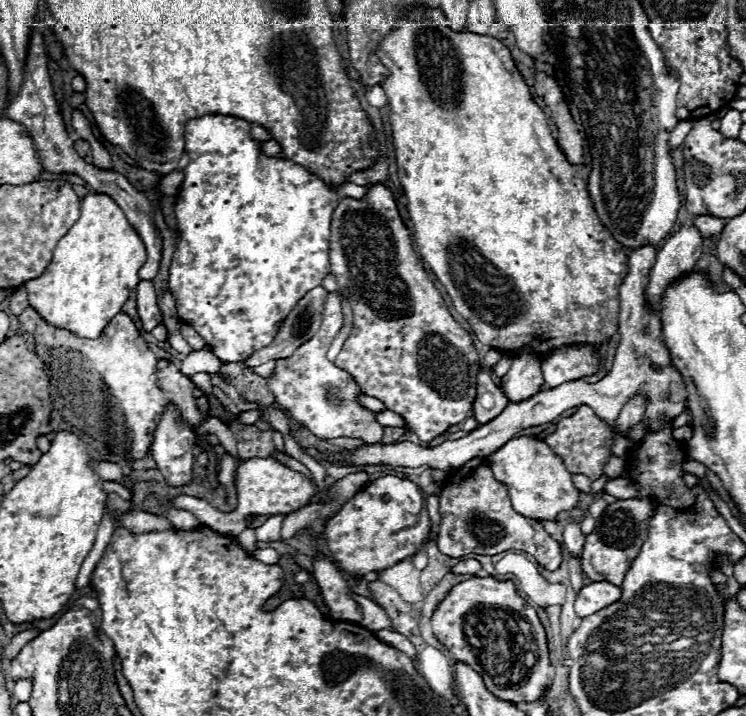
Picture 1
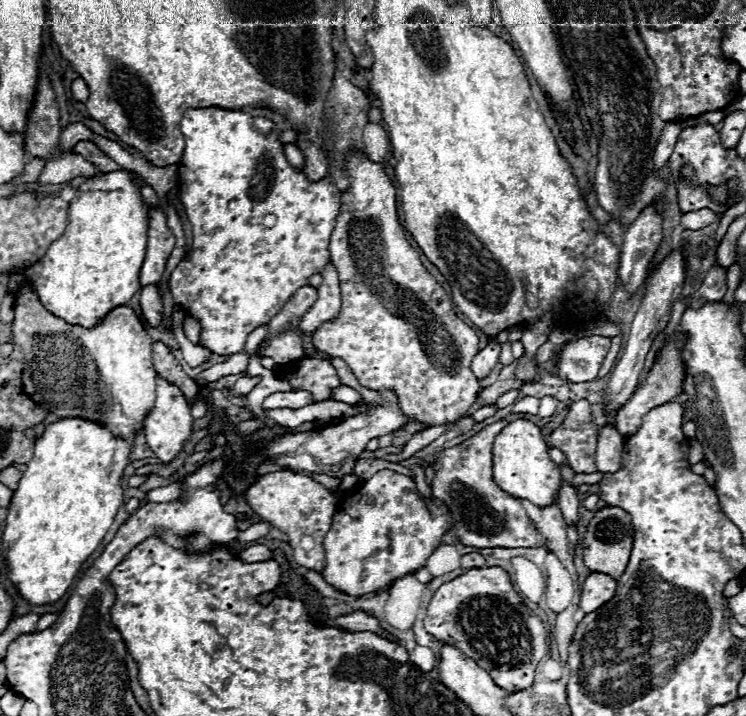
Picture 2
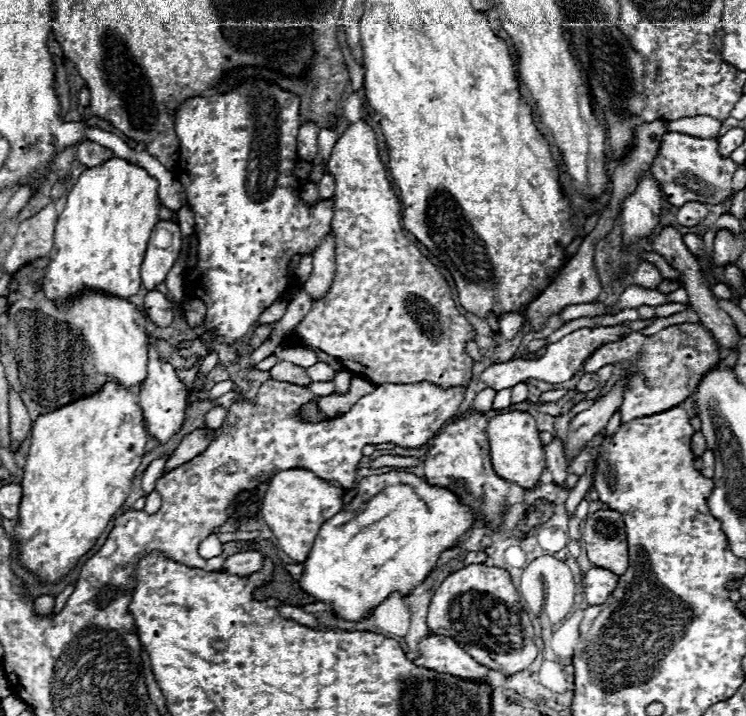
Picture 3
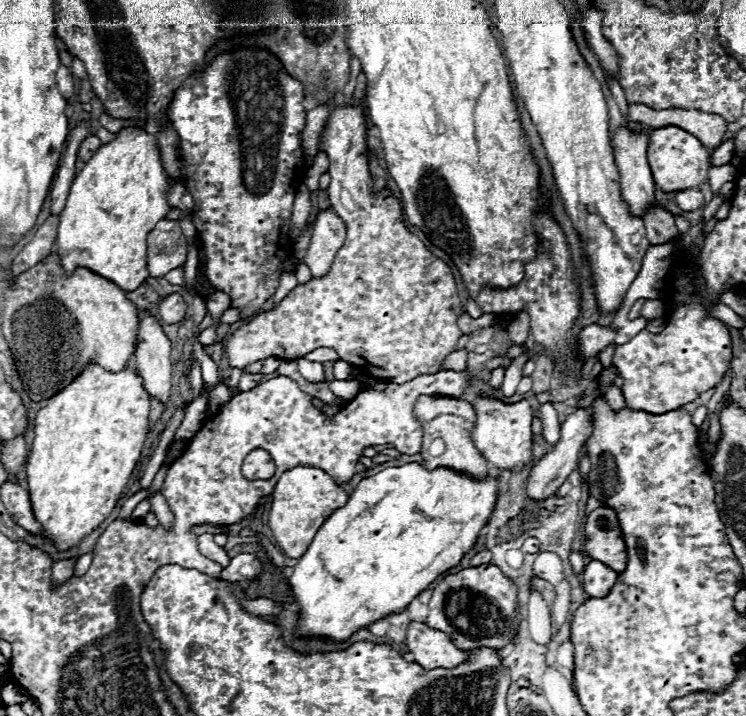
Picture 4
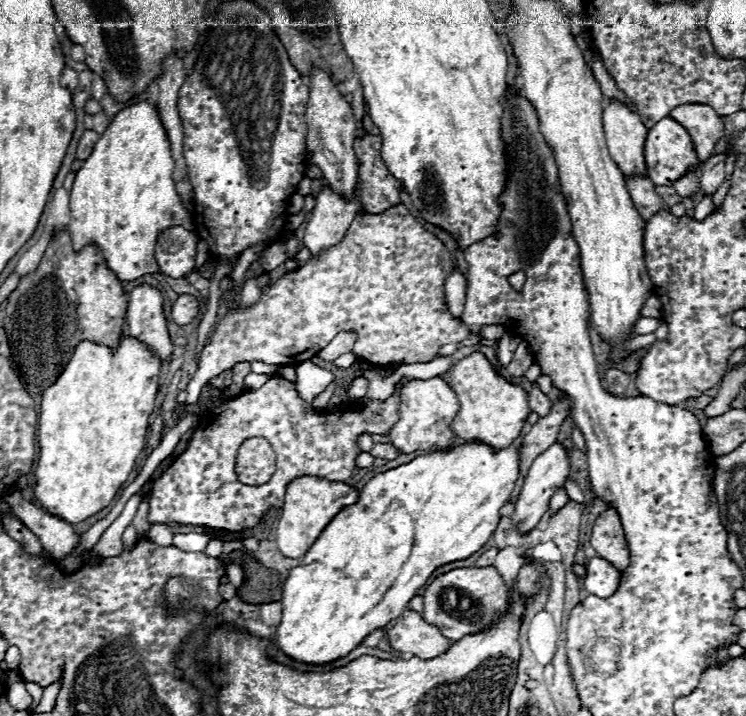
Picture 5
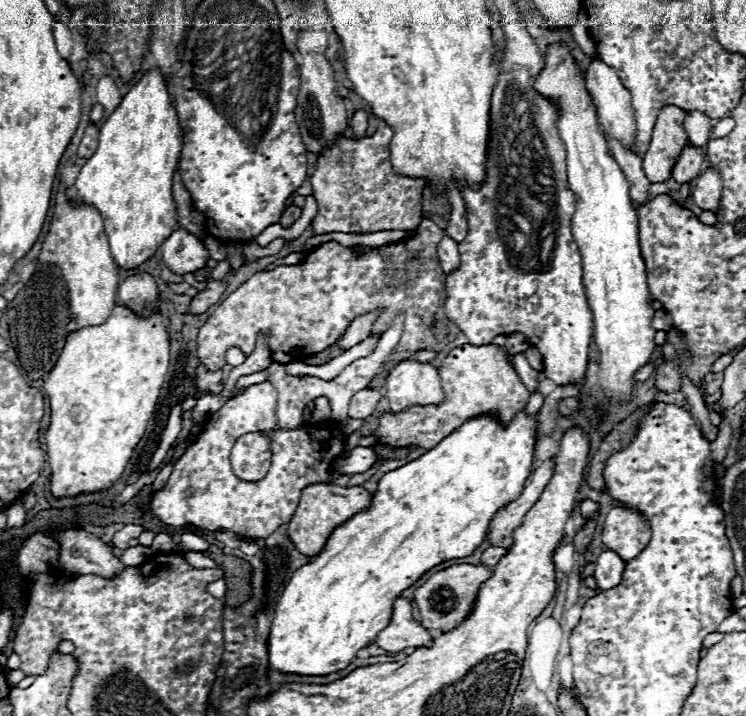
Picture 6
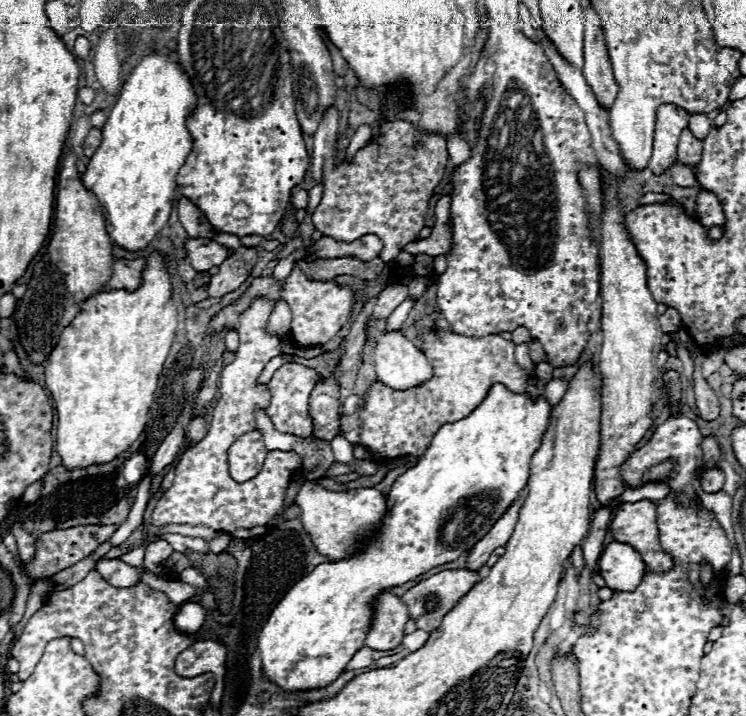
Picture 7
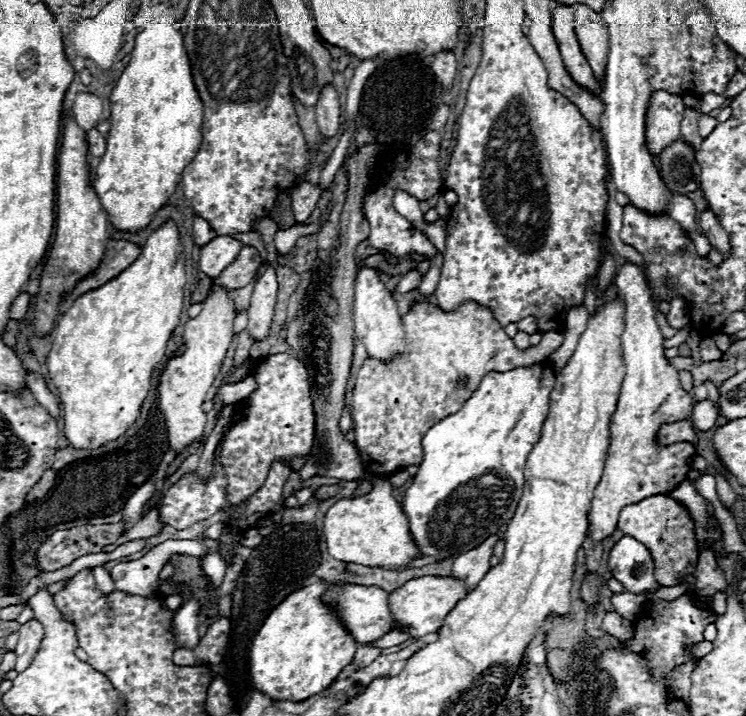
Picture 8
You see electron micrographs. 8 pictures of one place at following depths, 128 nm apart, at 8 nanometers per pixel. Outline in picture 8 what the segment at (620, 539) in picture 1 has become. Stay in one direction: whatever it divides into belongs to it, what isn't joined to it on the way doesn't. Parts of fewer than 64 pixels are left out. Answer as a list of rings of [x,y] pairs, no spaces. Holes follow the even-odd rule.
[[[656,494],[640,500],[638,504],[628,504],[620,510],[618,530],[624,536],[632,536],[642,542],[654,560],[654,578],[662,586],[676,586],[684,576],[692,574],[696,568],[698,548],[692,532],[692,520],[682,504],[666,494]]]

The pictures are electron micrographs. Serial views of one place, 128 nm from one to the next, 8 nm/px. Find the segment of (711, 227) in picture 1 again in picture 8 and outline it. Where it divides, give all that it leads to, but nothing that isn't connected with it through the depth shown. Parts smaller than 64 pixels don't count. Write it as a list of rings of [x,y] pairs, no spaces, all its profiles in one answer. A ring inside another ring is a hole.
[[[690,108],[684,110],[684,120],[680,122],[680,136],[682,140],[686,140],[686,144],[690,144],[698,152],[702,144],[702,138],[698,134],[698,114]]]

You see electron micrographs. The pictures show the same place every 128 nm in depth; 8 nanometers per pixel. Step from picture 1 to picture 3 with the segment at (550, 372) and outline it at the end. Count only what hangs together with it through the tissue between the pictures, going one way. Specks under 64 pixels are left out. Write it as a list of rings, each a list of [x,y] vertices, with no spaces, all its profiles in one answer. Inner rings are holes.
[[[676,324],[650,336],[630,332],[618,342],[606,342],[588,356],[586,364],[582,364],[580,370],[598,372],[606,364],[620,364],[622,368],[626,368],[638,352],[642,352],[642,358],[636,364],[636,376],[632,378],[620,406],[622,422],[630,422],[640,416],[652,416],[682,404],[694,392],[702,374],[716,366],[720,360],[720,348],[702,324]]]

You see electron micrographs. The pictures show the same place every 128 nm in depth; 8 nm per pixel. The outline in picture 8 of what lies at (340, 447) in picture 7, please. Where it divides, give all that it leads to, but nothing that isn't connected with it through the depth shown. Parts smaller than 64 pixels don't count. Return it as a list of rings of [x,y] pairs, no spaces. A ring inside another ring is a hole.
[[[362,474],[362,480],[372,482],[372,490],[364,496],[342,498],[332,504],[324,516],[324,538],[328,544],[328,554],[342,562],[356,562],[362,566],[388,566],[402,568],[410,564],[418,548],[408,532],[408,520],[402,514],[400,504],[392,496],[390,480],[382,476]]]

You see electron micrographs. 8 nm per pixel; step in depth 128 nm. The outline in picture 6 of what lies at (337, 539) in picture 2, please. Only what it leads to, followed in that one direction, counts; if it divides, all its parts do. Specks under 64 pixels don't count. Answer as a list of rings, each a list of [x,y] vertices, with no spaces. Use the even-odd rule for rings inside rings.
[[[520,412],[506,430],[490,416],[480,416],[468,420],[420,458],[384,474],[372,496],[372,504],[336,526],[322,552],[300,566],[280,594],[268,638],[272,668],[302,676],[324,676],[346,668],[354,654],[372,644],[390,624],[394,602],[406,588],[416,584],[436,564],[470,556],[486,540],[498,508],[504,508],[522,492],[530,474],[534,444],[534,416],[530,418],[526,412]]]

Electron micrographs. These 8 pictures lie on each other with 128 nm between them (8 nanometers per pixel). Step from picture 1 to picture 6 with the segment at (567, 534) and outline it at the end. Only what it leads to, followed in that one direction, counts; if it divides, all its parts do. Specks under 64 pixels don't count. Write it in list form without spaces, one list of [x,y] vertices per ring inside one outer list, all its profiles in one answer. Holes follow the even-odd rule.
[[[522,352],[514,356],[514,366],[516,366],[516,372],[518,372],[520,380],[522,380],[522,382],[526,384],[526,388],[530,390],[530,394],[536,392],[536,388],[538,388],[538,384],[540,384],[540,382],[538,382],[538,372],[530,368],[530,364],[528,364],[528,360],[524,358]]]

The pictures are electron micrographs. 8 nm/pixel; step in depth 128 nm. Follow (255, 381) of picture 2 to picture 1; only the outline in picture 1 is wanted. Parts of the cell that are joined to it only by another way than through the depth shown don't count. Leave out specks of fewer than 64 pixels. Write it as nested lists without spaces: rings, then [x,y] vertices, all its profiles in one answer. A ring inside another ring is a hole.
[[[328,294],[322,316],[322,326],[316,336],[302,344],[292,356],[278,360],[276,374],[268,380],[268,388],[290,418],[320,438],[360,438],[368,444],[380,442],[384,426],[378,424],[374,412],[360,406],[358,398],[350,398],[362,394],[360,384],[348,372],[342,372],[326,358],[326,350],[344,326],[344,314],[336,294]]]

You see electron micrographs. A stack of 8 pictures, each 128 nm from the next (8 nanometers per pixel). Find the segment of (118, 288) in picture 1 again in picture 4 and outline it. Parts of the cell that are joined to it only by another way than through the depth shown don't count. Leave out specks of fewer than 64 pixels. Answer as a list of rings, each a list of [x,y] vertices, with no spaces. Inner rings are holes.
[[[126,128],[118,134],[116,140],[100,146],[92,160],[86,162],[84,168],[76,174],[66,198],[66,206],[58,218],[56,254],[60,256],[60,264],[66,276],[82,266],[114,282],[124,292],[136,290],[150,276],[146,266],[146,236],[154,230],[156,222],[164,220],[172,210],[166,200],[166,190],[168,176],[160,162],[156,138],[152,134],[146,134],[140,128]]]

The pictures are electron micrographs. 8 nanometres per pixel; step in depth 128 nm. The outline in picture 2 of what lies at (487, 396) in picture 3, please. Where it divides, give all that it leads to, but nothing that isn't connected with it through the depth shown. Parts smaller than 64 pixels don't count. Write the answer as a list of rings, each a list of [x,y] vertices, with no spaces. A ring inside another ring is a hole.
[[[438,426],[438,428],[426,428],[426,430],[418,430],[414,436],[412,436],[412,440],[406,444],[406,448],[402,451],[402,453],[398,454],[387,454],[382,457],[383,460],[390,462],[400,462],[405,459],[409,459],[414,452],[418,452],[418,450],[422,450],[424,446],[428,446],[434,438],[438,438],[442,432],[446,432],[446,430],[450,430],[452,426]]]

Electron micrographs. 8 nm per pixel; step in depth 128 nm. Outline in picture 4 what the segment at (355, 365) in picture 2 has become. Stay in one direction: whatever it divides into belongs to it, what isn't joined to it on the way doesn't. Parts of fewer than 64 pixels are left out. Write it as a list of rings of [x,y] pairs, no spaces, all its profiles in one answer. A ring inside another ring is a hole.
[[[340,106],[332,110],[330,124],[324,126],[320,136],[320,148],[328,152],[332,176],[328,198],[332,210],[346,222],[346,240],[340,246],[330,272],[322,278],[312,278],[304,286],[296,286],[280,304],[270,312],[262,312],[244,322],[226,342],[226,354],[232,368],[246,368],[252,362],[266,360],[270,356],[282,360],[300,358],[316,348],[334,348],[338,356],[362,358],[346,360],[352,368],[370,374],[374,380],[404,384],[420,374],[434,374],[442,370],[442,362],[450,352],[456,352],[456,344],[462,336],[458,328],[460,298],[454,288],[454,276],[450,268],[438,260],[426,246],[404,226],[404,212],[400,200],[392,190],[384,188],[374,192],[374,180],[368,168],[366,146],[366,120],[360,108]]]

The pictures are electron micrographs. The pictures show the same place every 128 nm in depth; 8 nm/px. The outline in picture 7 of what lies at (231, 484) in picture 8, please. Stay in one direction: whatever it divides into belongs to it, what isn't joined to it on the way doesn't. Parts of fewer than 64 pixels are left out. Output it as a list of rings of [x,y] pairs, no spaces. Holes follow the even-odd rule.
[[[288,362],[274,372],[272,380],[268,382],[270,392],[272,392],[272,402],[268,406],[268,416],[280,432],[294,434],[294,436],[300,436],[300,438],[312,436],[314,428],[312,428],[312,418],[308,414],[308,398],[310,398],[310,392],[314,390],[314,386],[318,382],[320,382],[320,376],[318,376],[316,370],[306,368],[302,364],[296,364],[296,362]],[[258,430],[242,434],[228,450],[228,464],[230,464],[230,476],[236,482],[246,482],[254,478],[264,460],[266,460],[266,446],[262,440],[262,434]]]

